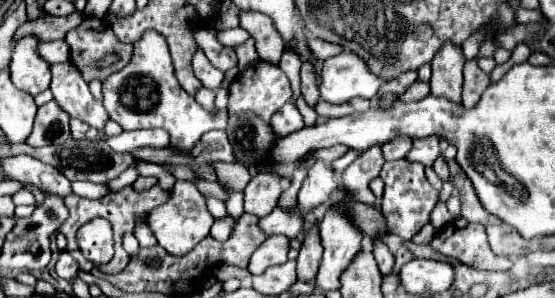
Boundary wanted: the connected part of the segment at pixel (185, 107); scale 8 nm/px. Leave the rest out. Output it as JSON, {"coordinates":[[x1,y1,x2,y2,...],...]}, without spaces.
{"coordinates":[[146,31,146,35,134,43,130,63,104,81,104,107,110,119,114,119,124,131,160,127,168,131,170,145,178,149,194,147,206,131,226,129,228,123,226,111,208,111,182,89,176,79,168,43,156,31]]}

